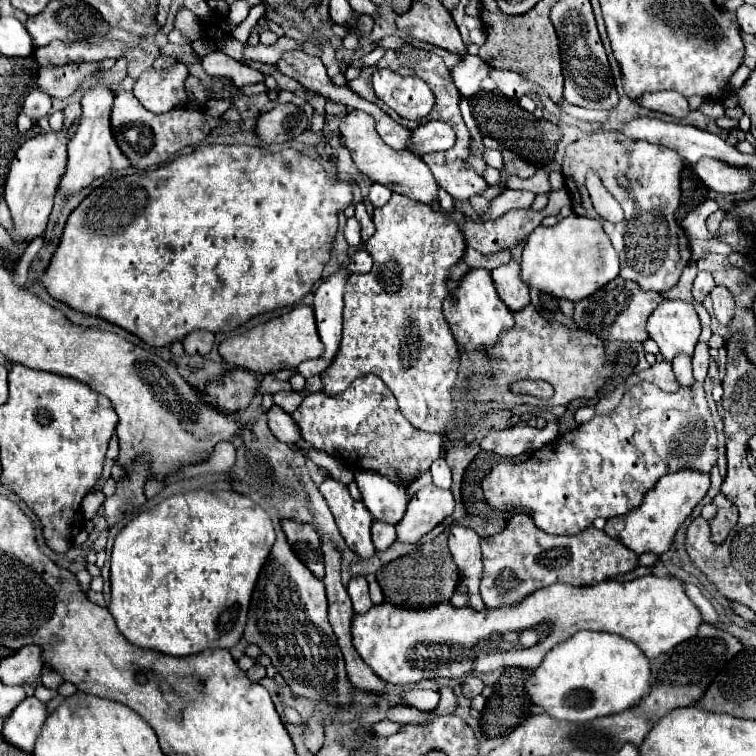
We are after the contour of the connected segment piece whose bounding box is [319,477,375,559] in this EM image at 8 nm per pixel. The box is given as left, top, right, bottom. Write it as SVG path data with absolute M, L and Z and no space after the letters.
M327 477L319 485L319 491L329 505L347 547L361 559L373 557L375 555L375 547L371 543L373 517L365 509L365 505L361 501L355 501L349 495L347 487L331 477Z

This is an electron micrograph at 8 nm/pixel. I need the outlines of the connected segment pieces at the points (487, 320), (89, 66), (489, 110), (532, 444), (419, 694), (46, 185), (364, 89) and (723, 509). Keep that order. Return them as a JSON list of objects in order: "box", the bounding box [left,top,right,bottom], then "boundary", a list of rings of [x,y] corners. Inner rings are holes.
[{"box":[443,269,515,353],"boundary":[[[471,269],[463,277],[459,289],[455,289],[451,293],[451,297],[445,299],[443,313],[445,313],[445,319],[449,321],[449,327],[455,335],[457,345],[465,353],[473,353],[473,351],[485,353],[487,349],[491,349],[499,343],[501,333],[513,329],[513,325],[515,325],[513,311],[501,301],[501,297],[497,295],[497,289],[493,285],[491,273],[485,269]]]},{"box":[37,63,97,99],"boundary":[[[65,63],[65,65],[43,65],[39,69],[37,85],[45,89],[51,97],[65,99],[69,97],[83,79],[93,75],[97,63]]]},{"box":[469,91,561,169],"boundary":[[[481,91],[481,93],[477,93],[477,97],[469,99],[469,105],[471,105],[471,113],[473,113],[481,133],[497,139],[503,145],[503,149],[513,151],[517,157],[521,157],[523,161],[527,161],[539,169],[553,161],[557,143],[561,139],[561,129],[555,123],[551,123],[547,119],[537,119],[535,115],[521,109],[517,101],[507,99],[503,93],[497,93],[497,91],[491,91],[491,93]]]},{"box":[475,423,557,457],"boundary":[[[547,423],[545,429],[537,427],[509,427],[503,431],[489,431],[487,437],[475,441],[483,451],[493,451],[501,457],[517,457],[523,453],[535,453],[545,443],[557,437],[557,423]]]},{"box":[401,687,439,711],"boundary":[[[415,687],[411,691],[403,691],[401,699],[405,701],[407,707],[415,707],[415,709],[421,709],[421,711],[433,711],[439,703],[439,693]]]},{"box":[5,103,81,243],"boundary":[[[69,103],[63,109],[63,115],[65,115],[65,121],[59,131],[39,133],[33,139],[25,141],[19,147],[19,151],[15,153],[15,159],[11,163],[11,169],[7,175],[7,185],[5,185],[5,201],[9,205],[13,225],[15,225],[11,237],[17,243],[43,235],[49,213],[53,209],[53,195],[55,195],[61,175],[65,173],[67,141],[69,141],[69,137],[73,137],[75,129],[77,129],[77,121],[81,117],[81,103]]]},{"box":[347,67,389,113],"boundary":[[[363,67],[363,69],[361,69],[361,75],[359,75],[357,79],[353,79],[353,81],[349,81],[347,85],[349,85],[349,89],[353,89],[353,93],[357,93],[359,97],[363,97],[365,101],[371,101],[371,103],[375,103],[375,105],[381,105],[381,109],[387,113],[389,107],[387,107],[385,103],[379,103],[379,99],[377,99],[375,93],[373,93],[371,75],[373,75],[373,67]]]},{"box":[711,493,737,543],"boundary":[[[717,493],[713,503],[719,507],[717,511],[717,517],[711,519],[711,531],[713,531],[713,541],[715,543],[721,543],[725,541],[725,537],[729,535],[729,531],[737,525],[737,507],[733,507],[733,501],[727,499],[723,493]]]}]

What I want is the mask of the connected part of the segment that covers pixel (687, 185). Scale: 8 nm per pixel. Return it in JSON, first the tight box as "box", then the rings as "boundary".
{"box":[679,165,707,219],"boundary":[[[689,165],[683,169],[681,175],[681,209],[679,209],[679,219],[683,219],[691,209],[695,209],[699,203],[703,203],[707,199],[707,189],[701,183],[701,179],[691,173]]]}

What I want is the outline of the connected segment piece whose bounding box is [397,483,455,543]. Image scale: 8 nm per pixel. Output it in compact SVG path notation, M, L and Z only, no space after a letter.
M433 483L419 489L409 501L405 517L397 523L397 541L415 543L449 517L453 507L455 501L449 489L439 489Z

